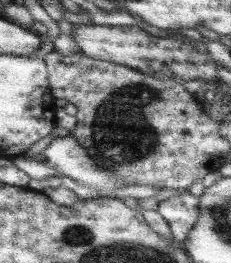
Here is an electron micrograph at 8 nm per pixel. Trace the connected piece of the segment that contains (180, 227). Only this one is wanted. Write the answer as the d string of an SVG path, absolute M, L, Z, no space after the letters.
M186 192L157 204L155 212L167 223L171 238L179 245L183 244L187 232L197 221L199 199Z

